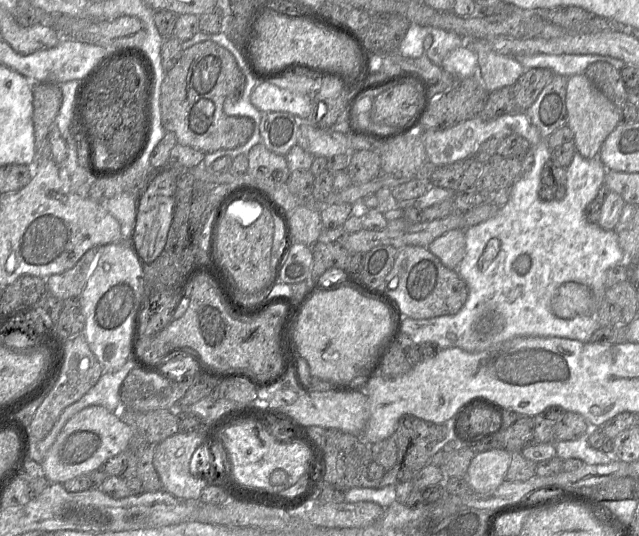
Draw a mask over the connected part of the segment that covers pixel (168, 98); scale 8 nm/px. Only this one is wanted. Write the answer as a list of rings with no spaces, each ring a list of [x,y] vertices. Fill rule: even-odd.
[[[203,41],[185,48],[175,66],[165,73],[161,85],[161,118],[166,132],[175,135],[177,143],[203,153],[231,150],[246,145],[253,137],[256,125],[251,117],[237,118],[224,112],[227,98],[239,96],[245,85],[245,76],[232,53],[219,43]]]

